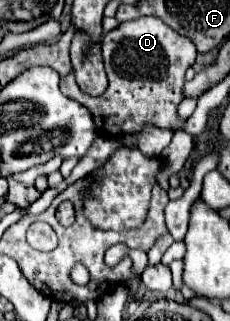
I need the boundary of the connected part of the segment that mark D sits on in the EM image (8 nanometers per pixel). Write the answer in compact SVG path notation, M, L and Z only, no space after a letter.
M143 16L123 22L103 36L103 62L109 86L101 96L85 94L75 80L73 69L61 79L61 92L91 110L101 136L121 136L141 130L145 124L181 130L187 120L179 118L177 108L183 100L185 70L193 66L195 56L197 48L187 36L181 36L155 16Z

